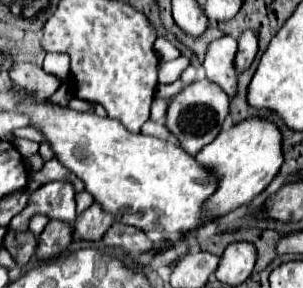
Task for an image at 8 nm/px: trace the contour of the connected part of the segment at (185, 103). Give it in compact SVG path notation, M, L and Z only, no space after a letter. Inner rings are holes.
M209 79L193 81L187 87L183 87L173 99L169 99L165 127L189 155L195 155L203 145L211 143L221 133L221 123L227 117L227 113L229 97L217 83L211 83Z

